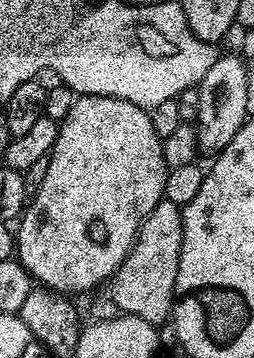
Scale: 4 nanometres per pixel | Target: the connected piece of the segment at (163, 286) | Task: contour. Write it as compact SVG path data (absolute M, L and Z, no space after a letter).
M162 200L143 220L133 247L111 279L111 297L122 315L130 314L149 321L156 328L170 321L173 313L173 289L179 272L183 244L182 207Z

